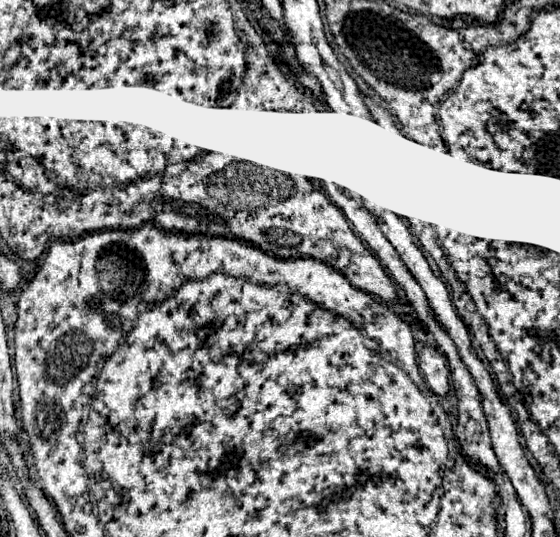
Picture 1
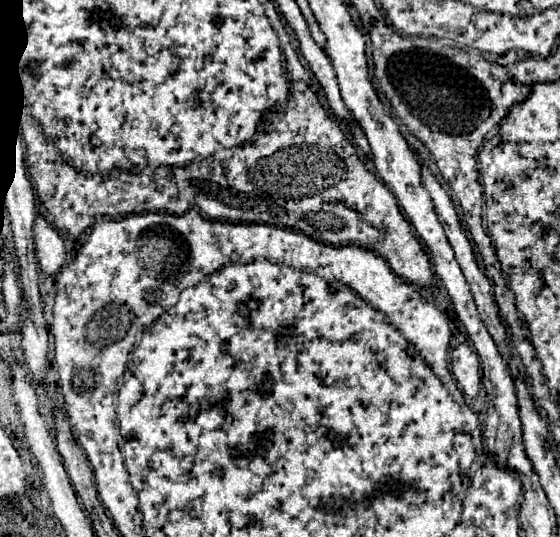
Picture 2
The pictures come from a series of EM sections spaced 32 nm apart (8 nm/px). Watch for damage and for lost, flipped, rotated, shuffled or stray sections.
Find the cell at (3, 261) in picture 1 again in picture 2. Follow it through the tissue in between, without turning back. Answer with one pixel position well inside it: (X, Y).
(50, 251)

